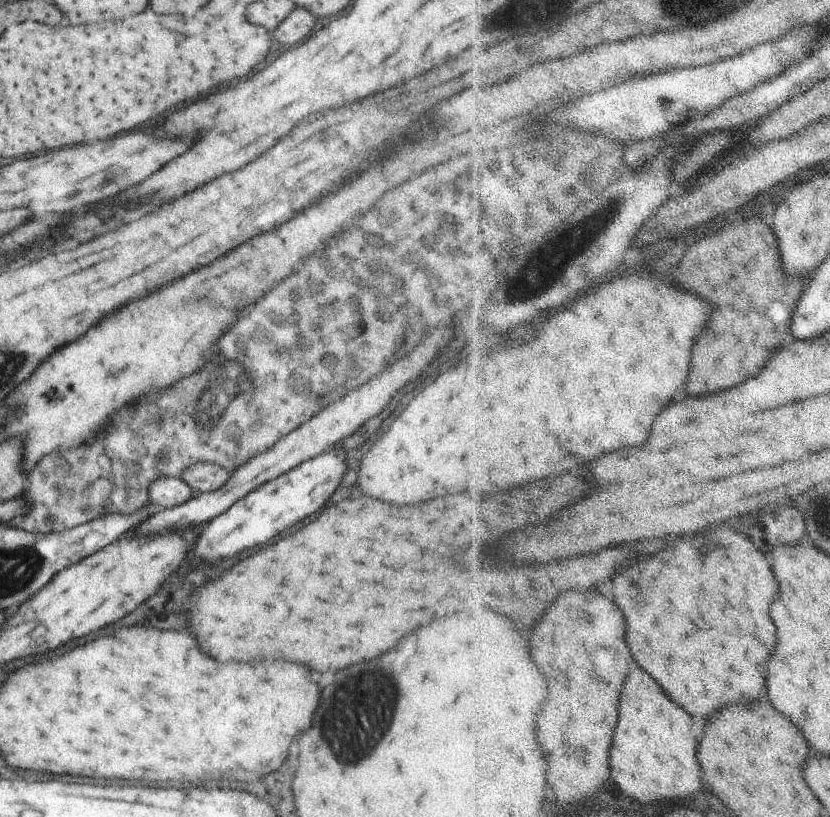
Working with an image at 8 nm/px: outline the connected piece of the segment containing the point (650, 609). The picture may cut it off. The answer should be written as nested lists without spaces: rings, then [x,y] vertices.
[[[724,526],[718,532],[710,532],[708,536],[694,536],[694,538],[700,538],[700,540],[680,540],[676,546],[668,548],[660,556],[652,556],[648,562],[640,564],[638,568],[632,568],[624,574],[618,574],[614,596],[616,596],[616,602],[620,604],[620,608],[630,618],[628,640],[630,640],[630,646],[634,650],[636,660],[650,674],[654,674],[654,678],[660,680],[660,684],[666,688],[666,692],[670,692],[670,696],[674,696],[674,700],[678,700],[678,704],[682,704],[690,714],[714,716],[718,710],[722,710],[730,704],[746,704],[752,700],[760,700],[760,696],[768,688],[768,662],[772,658],[772,652],[778,646],[778,634],[776,634],[778,630],[776,630],[776,624],[770,616],[770,608],[778,600],[780,582],[778,582],[778,576],[776,576],[774,566],[770,564],[768,556],[752,542],[752,538],[748,534],[744,534],[732,526]]]

